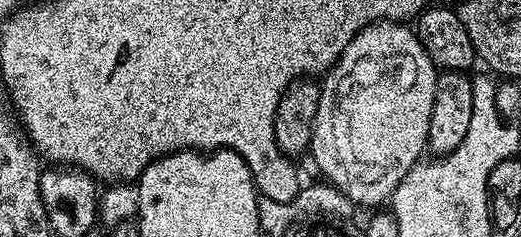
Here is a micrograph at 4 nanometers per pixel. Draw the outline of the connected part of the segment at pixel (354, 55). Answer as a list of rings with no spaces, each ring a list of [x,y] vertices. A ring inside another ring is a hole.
[[[375,22],[356,33],[332,69],[323,75],[318,112],[312,122],[310,155],[325,174],[323,177],[341,190],[349,203],[357,202],[360,206],[387,203],[400,181],[421,161],[420,153],[425,153],[428,145],[437,73],[437,66],[422,48],[411,25]]]

